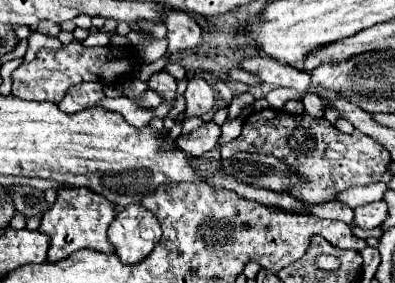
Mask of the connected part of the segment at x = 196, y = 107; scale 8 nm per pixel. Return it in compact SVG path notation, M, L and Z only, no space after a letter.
M191 75L189 83L187 83L185 99L187 99L187 109L185 109L187 117L193 117L193 115L199 117L213 107L215 91L211 89L211 85L203 77Z

